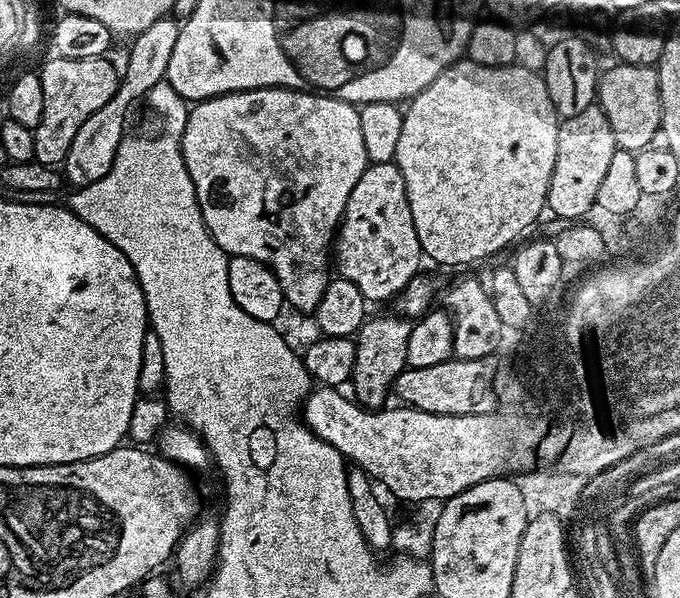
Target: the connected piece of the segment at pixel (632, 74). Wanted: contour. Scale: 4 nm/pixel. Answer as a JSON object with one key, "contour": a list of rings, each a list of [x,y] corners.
{"contour":[[[618,62],[613,69],[602,72],[596,85],[596,98],[610,130],[614,130],[617,148],[627,152],[641,152],[650,138],[660,129],[662,102],[660,101],[660,73],[652,66],[638,66]]]}

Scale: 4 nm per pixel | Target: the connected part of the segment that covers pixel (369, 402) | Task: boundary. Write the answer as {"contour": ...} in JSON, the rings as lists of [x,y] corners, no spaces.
{"contour":[[[400,314],[394,316],[372,316],[354,333],[356,349],[354,350],[354,370],[350,381],[351,395],[363,408],[379,410],[389,403],[388,395],[394,392],[398,374],[408,367],[406,345],[410,342],[410,330],[413,321]]]}

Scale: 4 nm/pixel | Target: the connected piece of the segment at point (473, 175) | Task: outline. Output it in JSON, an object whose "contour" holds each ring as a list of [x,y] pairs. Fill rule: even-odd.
{"contour":[[[461,58],[451,64],[426,90],[422,90],[403,109],[402,135],[398,138],[396,151],[396,169],[406,182],[406,198],[410,202],[410,214],[414,218],[414,230],[418,230],[420,251],[436,264],[476,264],[487,256],[503,250],[507,244],[515,245],[520,235],[545,211],[548,203],[548,187],[550,174],[554,170],[554,154],[558,150],[558,117],[554,110],[554,102],[550,102],[550,94],[546,90],[546,82],[539,71],[531,72],[528,68],[520,68],[519,63],[510,66],[482,66],[478,62]]]}

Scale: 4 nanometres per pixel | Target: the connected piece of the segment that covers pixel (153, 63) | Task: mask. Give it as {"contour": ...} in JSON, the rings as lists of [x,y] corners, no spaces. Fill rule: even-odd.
{"contour":[[[170,16],[158,19],[153,25],[133,37],[126,64],[121,71],[118,90],[109,103],[102,106],[97,113],[90,114],[82,122],[81,129],[74,134],[70,142],[70,148],[62,165],[65,181],[72,184],[71,187],[84,187],[92,182],[98,182],[110,172],[117,154],[118,146],[126,135],[126,116],[128,106],[140,99],[145,99],[148,92],[154,86],[163,83],[168,74],[170,57],[174,52],[174,45],[180,33],[179,23]]]}

